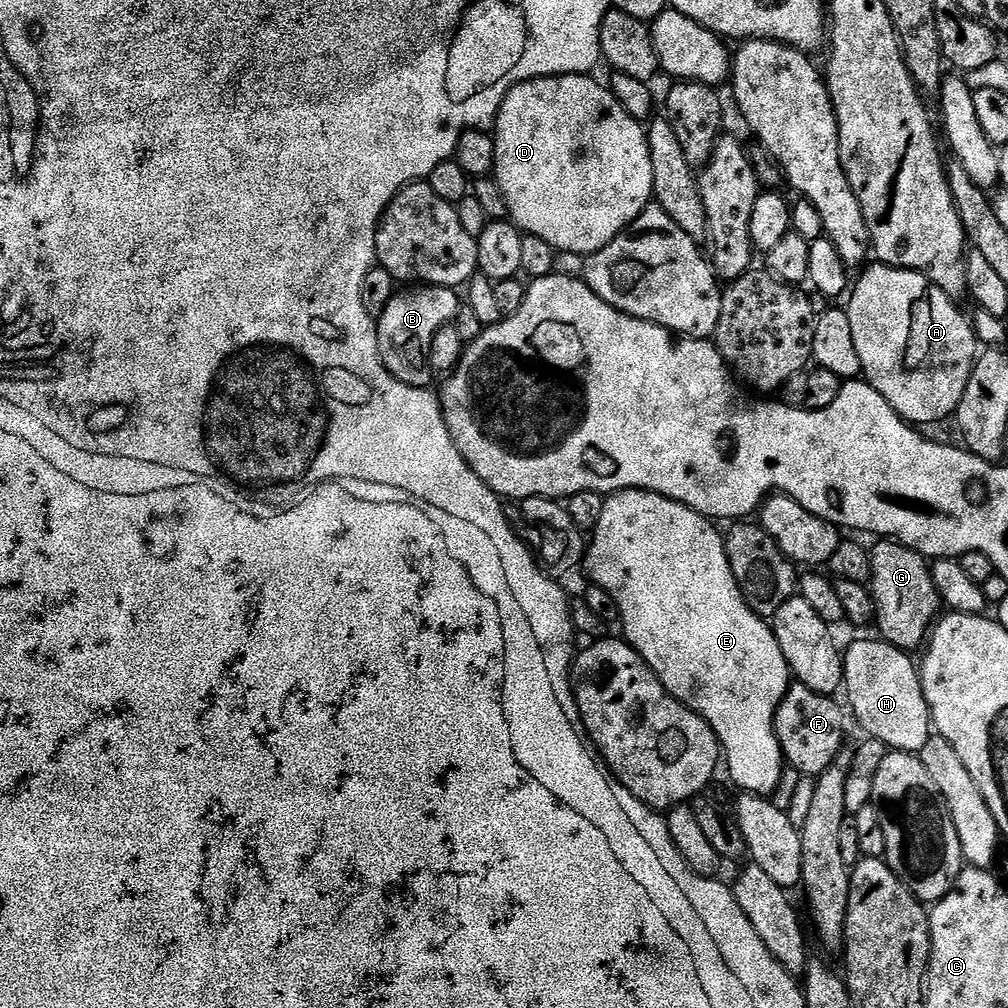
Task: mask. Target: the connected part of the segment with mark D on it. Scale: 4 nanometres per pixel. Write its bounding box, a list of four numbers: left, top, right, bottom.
[494,75,654,258]

